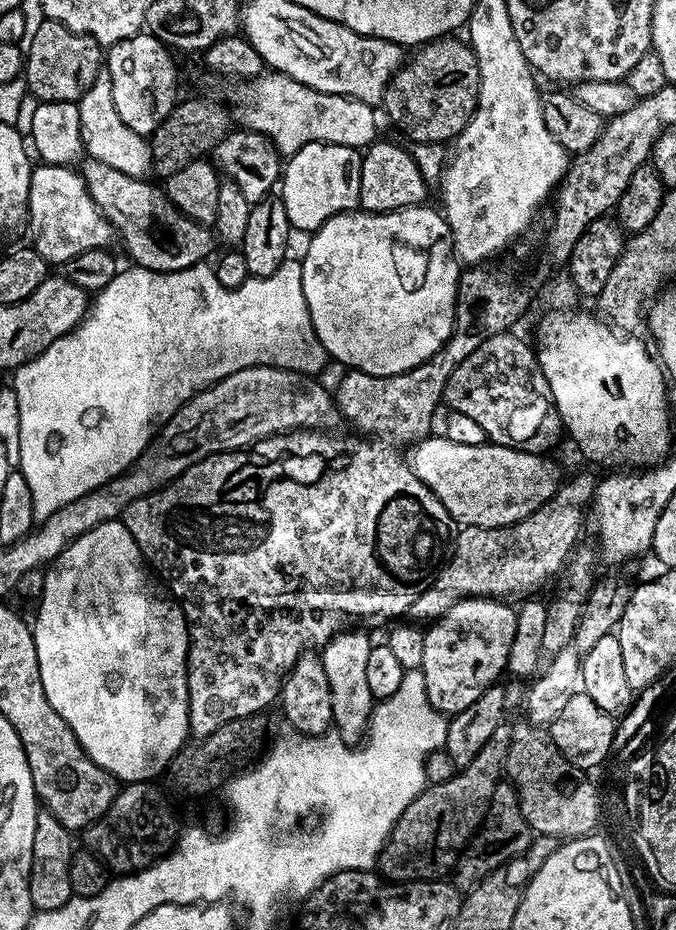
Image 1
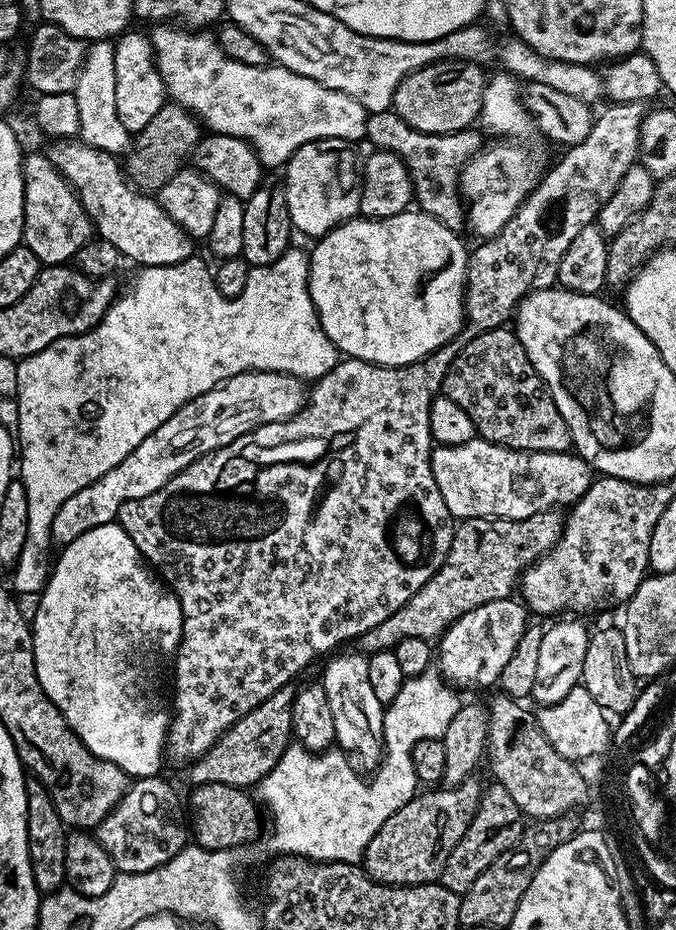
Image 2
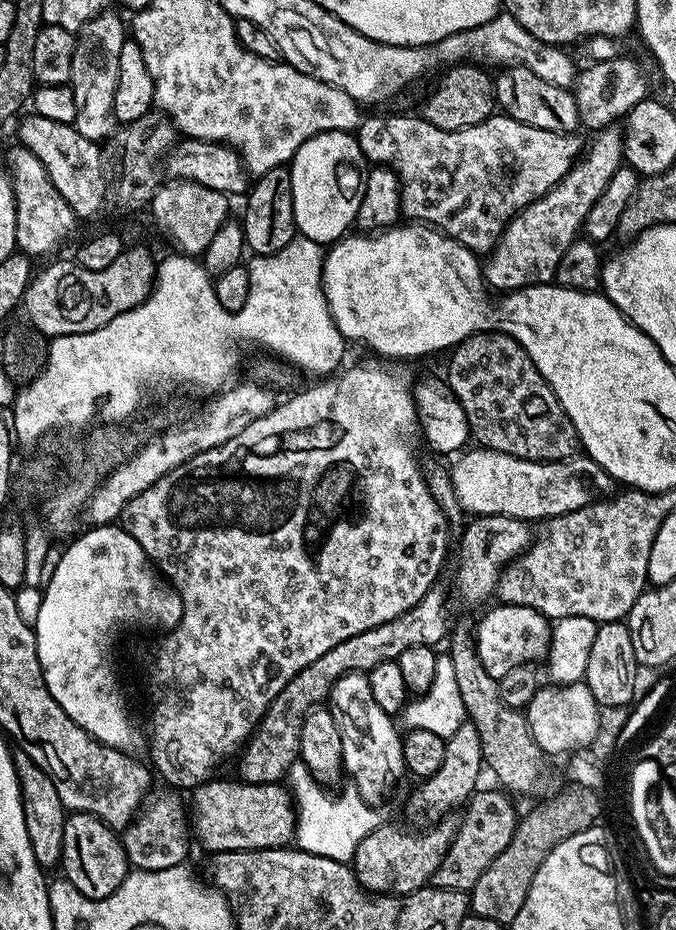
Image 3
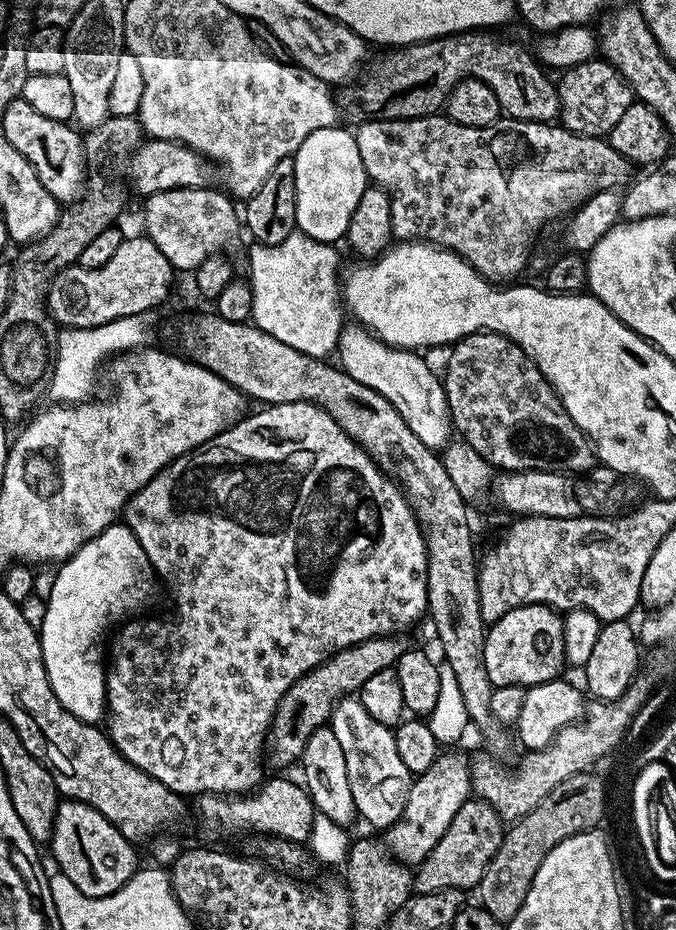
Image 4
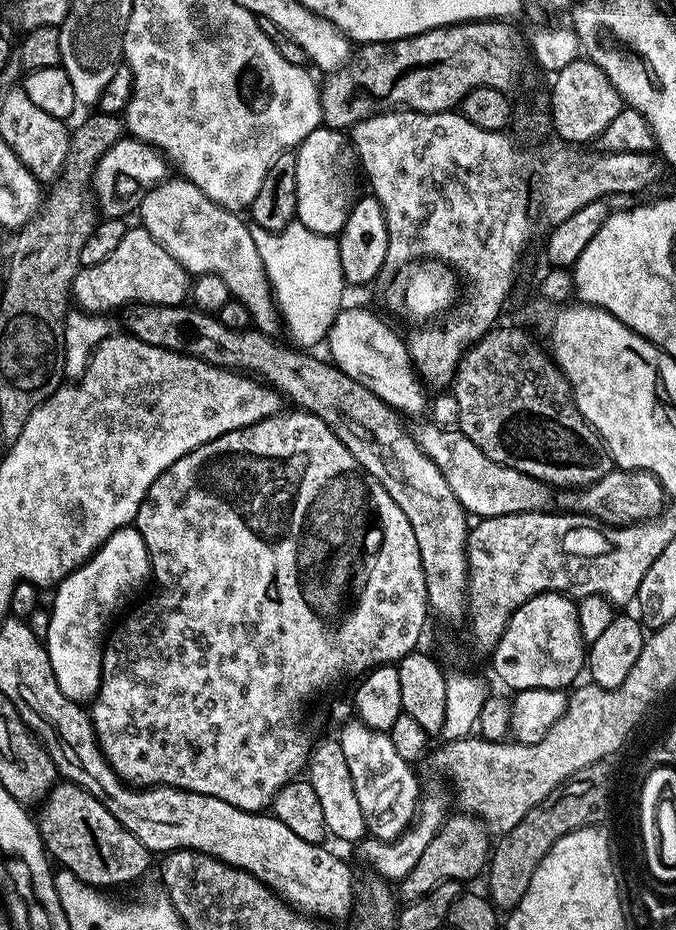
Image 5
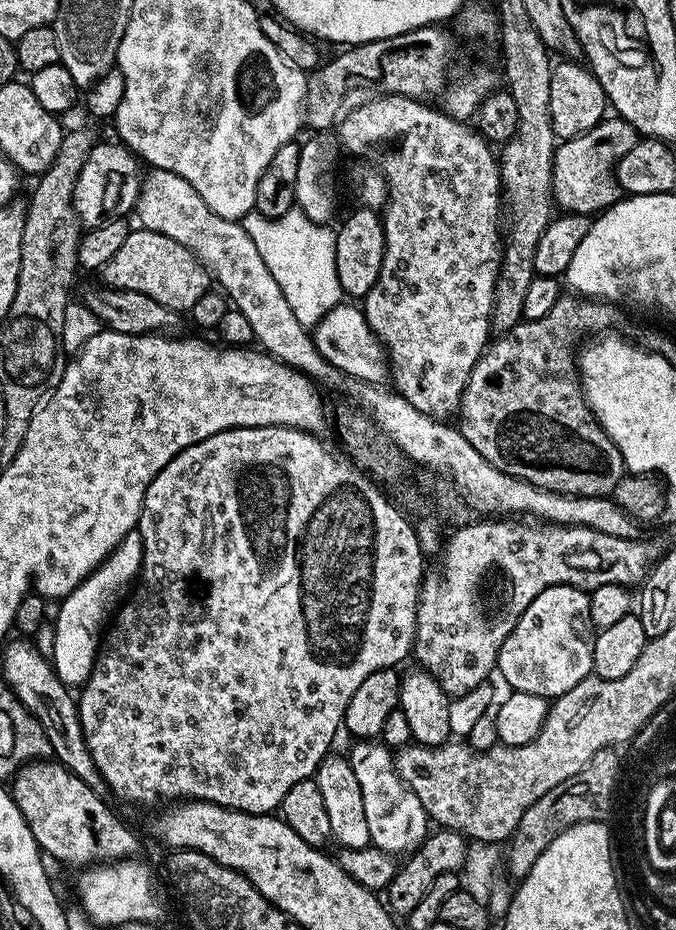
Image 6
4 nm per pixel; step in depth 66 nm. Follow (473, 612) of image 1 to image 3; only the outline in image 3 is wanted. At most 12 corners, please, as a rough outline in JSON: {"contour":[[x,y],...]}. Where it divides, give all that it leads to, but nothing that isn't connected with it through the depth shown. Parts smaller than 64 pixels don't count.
{"contour":[[497,603],[476,624],[486,674],[497,682],[543,661],[552,624],[539,607]]}

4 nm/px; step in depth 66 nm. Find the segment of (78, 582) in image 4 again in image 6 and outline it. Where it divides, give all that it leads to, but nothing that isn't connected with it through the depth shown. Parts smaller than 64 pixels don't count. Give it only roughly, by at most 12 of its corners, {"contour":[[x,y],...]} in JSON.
{"contour":[[139,531],[59,601],[50,663],[82,686],[143,567]]}

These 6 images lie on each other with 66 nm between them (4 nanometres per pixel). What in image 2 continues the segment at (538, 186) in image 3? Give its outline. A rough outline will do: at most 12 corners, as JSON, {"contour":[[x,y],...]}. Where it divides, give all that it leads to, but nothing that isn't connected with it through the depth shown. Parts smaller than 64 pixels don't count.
{"contour":[[391,110],[366,140],[398,154],[419,211],[466,224],[460,172],[481,151],[476,130],[426,134]]}

